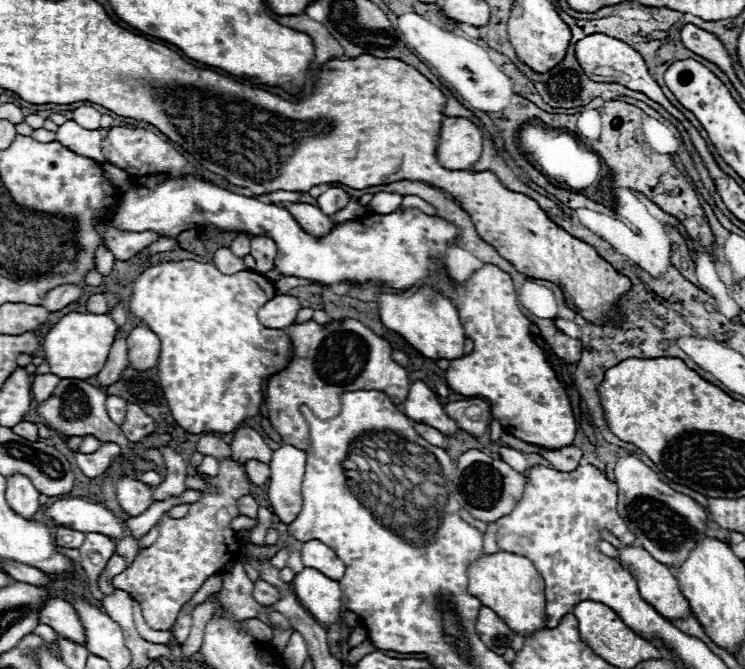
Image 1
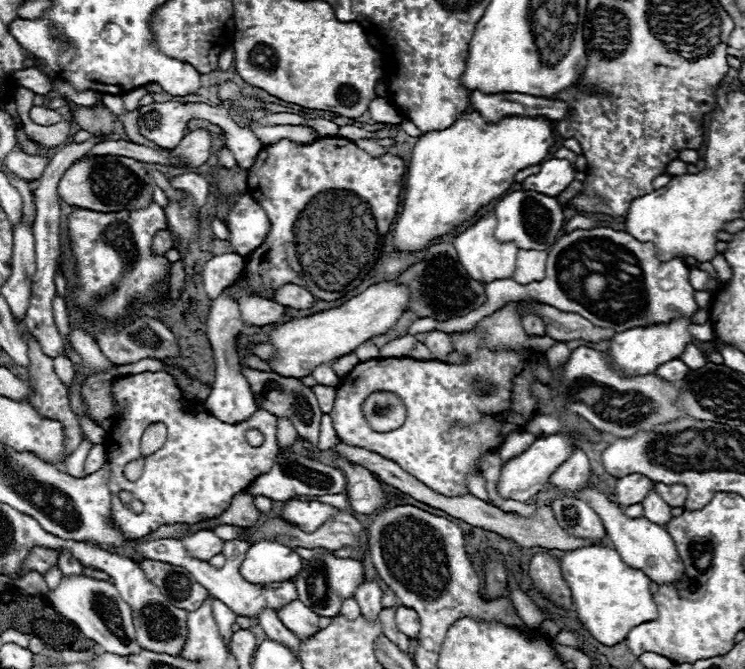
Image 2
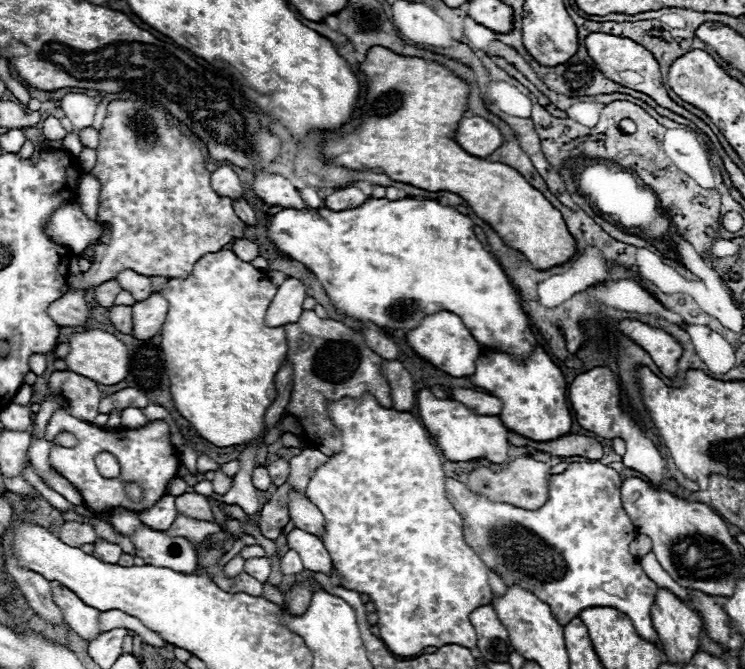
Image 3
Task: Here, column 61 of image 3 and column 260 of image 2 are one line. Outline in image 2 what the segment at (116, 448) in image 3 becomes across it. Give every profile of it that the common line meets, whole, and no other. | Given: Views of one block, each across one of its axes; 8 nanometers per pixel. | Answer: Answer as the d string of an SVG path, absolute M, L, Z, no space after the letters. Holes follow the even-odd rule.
M166 372L122 376L114 382L112 394L120 406L126 406L126 414L116 418L116 424L108 432L104 446L112 468L112 518L126 538L142 538L162 524L194 524L206 518L220 516L230 506L234 494L244 492L260 474L272 468L272 462L278 454L278 422L274 414L258 410L252 418L240 424L226 424L216 420L202 408L182 412L182 392L174 376ZM156 422L164 422L168 428L166 444L158 452L144 458L142 476L136 482L130 482L122 470L130 460L140 458L140 438L144 430ZM248 430L262 432L264 444L256 448L250 446L246 442ZM120 490L130 490L138 500L144 502L144 510L140 514L130 512L118 498Z

